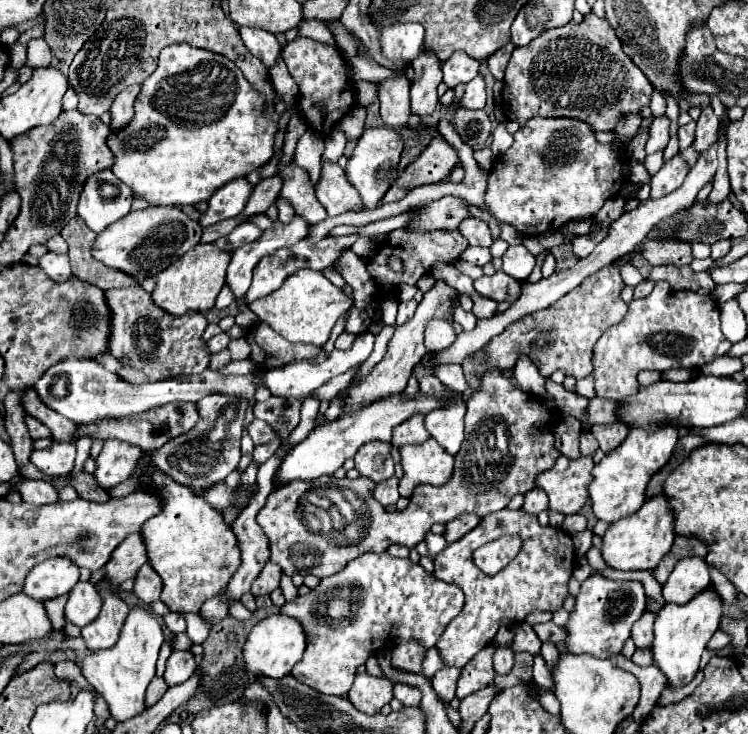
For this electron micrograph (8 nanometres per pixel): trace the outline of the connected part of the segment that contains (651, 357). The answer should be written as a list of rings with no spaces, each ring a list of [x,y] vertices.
[[[656,282],[650,296],[642,300],[632,300],[628,304],[628,312],[618,326],[608,328],[594,346],[594,390],[598,398],[614,400],[628,398],[638,392],[638,372],[640,370],[660,370],[666,372],[670,368],[690,368],[698,370],[716,356],[724,356],[732,346],[720,330],[720,310],[718,304],[712,302],[710,296],[702,296],[690,290],[674,290],[668,282]]]

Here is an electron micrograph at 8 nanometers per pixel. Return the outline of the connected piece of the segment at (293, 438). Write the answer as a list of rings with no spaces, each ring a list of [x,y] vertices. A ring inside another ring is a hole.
[[[309,394],[303,399],[303,404],[300,412],[300,422],[293,432],[288,436],[286,442],[282,442],[280,449],[287,450],[304,440],[308,434],[316,427],[316,416],[320,406],[319,400]],[[295,442],[295,443],[290,443]]]

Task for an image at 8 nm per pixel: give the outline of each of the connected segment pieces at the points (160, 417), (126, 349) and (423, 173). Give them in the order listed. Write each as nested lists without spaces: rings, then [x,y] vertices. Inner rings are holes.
[[[172,402],[172,404],[166,404],[166,406],[156,406],[154,410],[146,410],[142,414],[134,414],[134,416],[126,416],[126,418],[100,418],[98,422],[78,426],[78,438],[90,436],[94,440],[122,440],[122,442],[128,442],[132,446],[138,446],[146,454],[150,450],[160,448],[168,440],[192,430],[196,420],[198,420],[196,404],[192,404],[192,402]]]
[[[140,286],[106,290],[106,304],[110,306],[110,354],[122,362],[116,372],[124,382],[144,384],[176,378],[182,374],[204,372],[210,364],[210,350],[202,340],[208,326],[200,312],[184,316],[170,316],[162,308],[154,306],[150,294]]]
[[[442,136],[434,138],[428,144],[428,148],[390,186],[388,194],[384,194],[384,198],[382,198],[382,204],[402,200],[416,186],[442,182],[444,178],[450,176],[450,172],[454,170],[454,166],[458,162],[460,160],[458,160],[456,150]]]

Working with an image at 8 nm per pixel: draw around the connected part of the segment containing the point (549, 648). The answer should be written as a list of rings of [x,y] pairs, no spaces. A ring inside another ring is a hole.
[[[543,642],[540,654],[544,658],[549,671],[552,672],[560,654],[557,646],[551,642]]]

